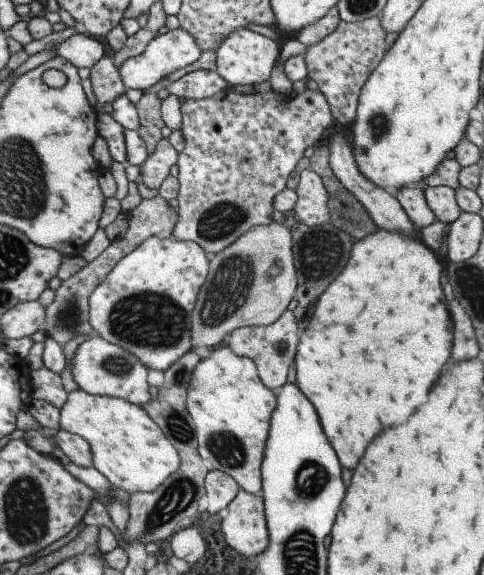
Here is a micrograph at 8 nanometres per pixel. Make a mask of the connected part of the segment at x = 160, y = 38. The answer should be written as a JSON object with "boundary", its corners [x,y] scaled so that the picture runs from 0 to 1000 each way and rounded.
{"boundary":[[[376,49],[349,52],[347,57],[326,59],[289,96],[250,110],[246,129],[262,155],[289,155],[298,160],[302,155],[310,155],[314,148],[322,148],[333,137],[343,136],[351,127],[360,127],[364,120],[409,106],[415,96],[417,89],[390,54]]]}

